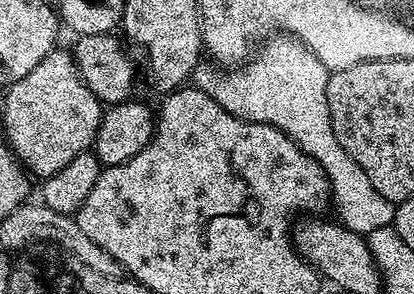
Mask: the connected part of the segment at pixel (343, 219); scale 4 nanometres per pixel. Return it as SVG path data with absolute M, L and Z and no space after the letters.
M272 35L258 46L254 56L242 67L226 69L211 63L200 64L193 74L193 85L194 88L205 91L205 95L209 95L217 103L221 103L225 111L246 121L277 127L282 133L289 135L289 139L293 139L297 147L301 147L301 151L309 154L331 180L331 199L336 213L334 216L340 225L344 225L349 231L364 235L377 231L377 227L394 226L396 202L385 199L385 195L381 195L381 191L377 191L377 187L369 183L369 175L361 171L357 159L353 159L353 155L349 155L349 151L345 151L345 147L337 143L337 135L333 135L333 123L327 102L328 76L329 70L323 66L321 59L317 59L317 55L313 55L313 51L306 49L296 37Z

